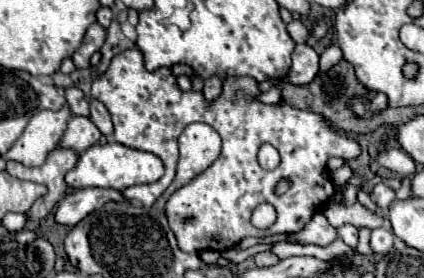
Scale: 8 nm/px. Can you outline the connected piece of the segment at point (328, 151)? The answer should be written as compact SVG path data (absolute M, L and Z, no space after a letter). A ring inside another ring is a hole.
M127 49L115 55L105 75L93 81L91 95L103 101L103 105L109 109L117 143L151 151L165 163L165 177L151 185L135 185L123 191L129 203L151 207L153 201L157 201L157 197L165 191L165 187L171 183L171 175L175 175L175 165L179 159L177 139L189 123L207 123L221 135L223 147L217 161L203 173L195 175L193 181L177 189L165 203L169 227L177 237L179 249L187 253L231 249L245 237L297 233L335 193L325 167L327 159L355 159L361 153L357 139L339 135L329 127L329 123L325 123L321 115L301 111L285 103L261 105L259 101L253 101L253 97L259 95L259 89L257 81L251 81L251 77L229 77L223 83L219 101L207 103L203 101L201 93L179 91L169 69L147 71L143 67L143 53L139 49ZM263 143L271 143L281 155L281 163L273 171L265 171L257 161L257 151ZM281 177L289 177L293 185L285 195L277 197L273 187ZM259 203L271 203L277 209L277 221L263 231L251 225L251 213Z

